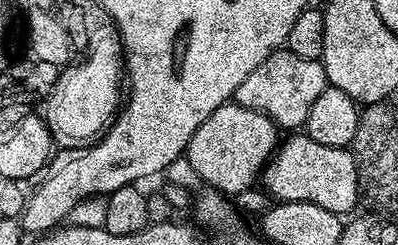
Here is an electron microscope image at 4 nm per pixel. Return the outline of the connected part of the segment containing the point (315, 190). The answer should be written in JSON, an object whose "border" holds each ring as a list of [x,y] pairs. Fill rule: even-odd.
{"border":[[[294,133],[291,139],[283,138],[280,146],[270,156],[261,176],[261,186],[266,186],[275,200],[284,203],[304,201],[320,205],[340,217],[351,214],[354,206],[359,206],[358,174],[353,150],[332,145],[320,145],[304,133]]]}

